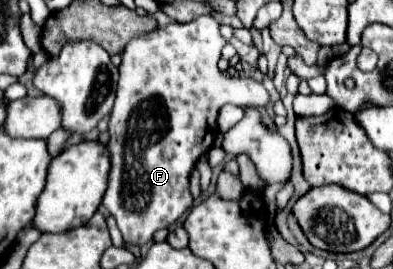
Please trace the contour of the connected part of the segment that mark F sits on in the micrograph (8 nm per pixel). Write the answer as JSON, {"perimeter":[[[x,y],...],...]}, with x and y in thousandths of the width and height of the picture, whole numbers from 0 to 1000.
{"perimeter":[[[506,59],[491,82],[435,82],[420,104],[338,141],[303,245],[303,327],[293,394],[277,446],[277,558],[282,647],[262,766],[293,803],[318,907],[364,914],[405,848],[435,840],[461,796],[486,773],[491,729],[481,714],[481,654],[501,595],[542,543],[552,506],[552,416],[567,387],[598,379],[603,394],[674,394],[684,349],[669,312],[649,297],[588,297],[562,283],[552,230],[578,149],[557,119],[557,82],[537,59]]]}

